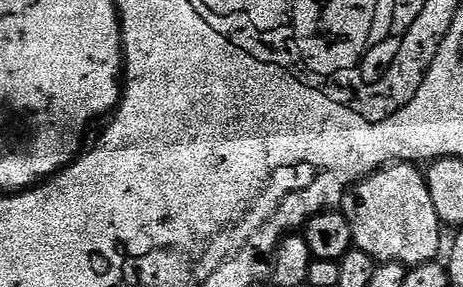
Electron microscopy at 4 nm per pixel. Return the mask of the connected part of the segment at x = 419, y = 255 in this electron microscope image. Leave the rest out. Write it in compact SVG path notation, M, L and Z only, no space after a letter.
M396 161L354 184L345 214L353 229L354 250L369 253L379 263L397 261L410 269L440 258L441 224L437 209L433 209L427 176L416 164Z

